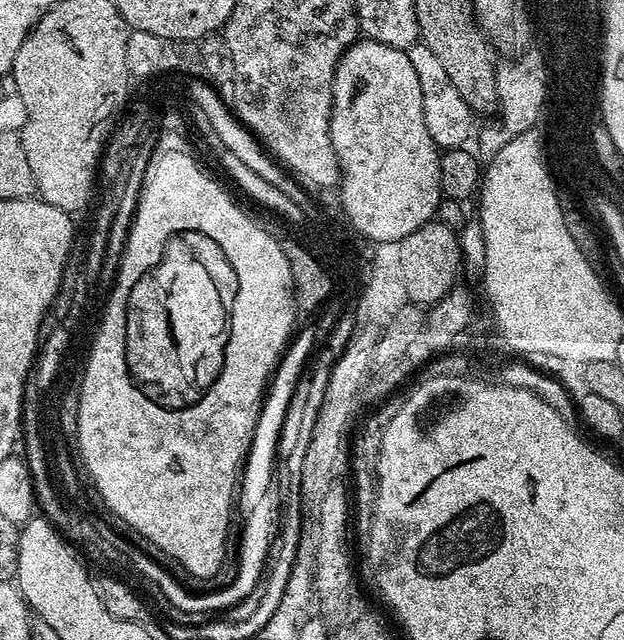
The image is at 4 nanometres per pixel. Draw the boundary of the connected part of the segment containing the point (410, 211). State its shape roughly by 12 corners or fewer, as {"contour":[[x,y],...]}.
{"contour":[[404,48],[333,77],[343,199],[367,235],[436,218],[440,148]]}

